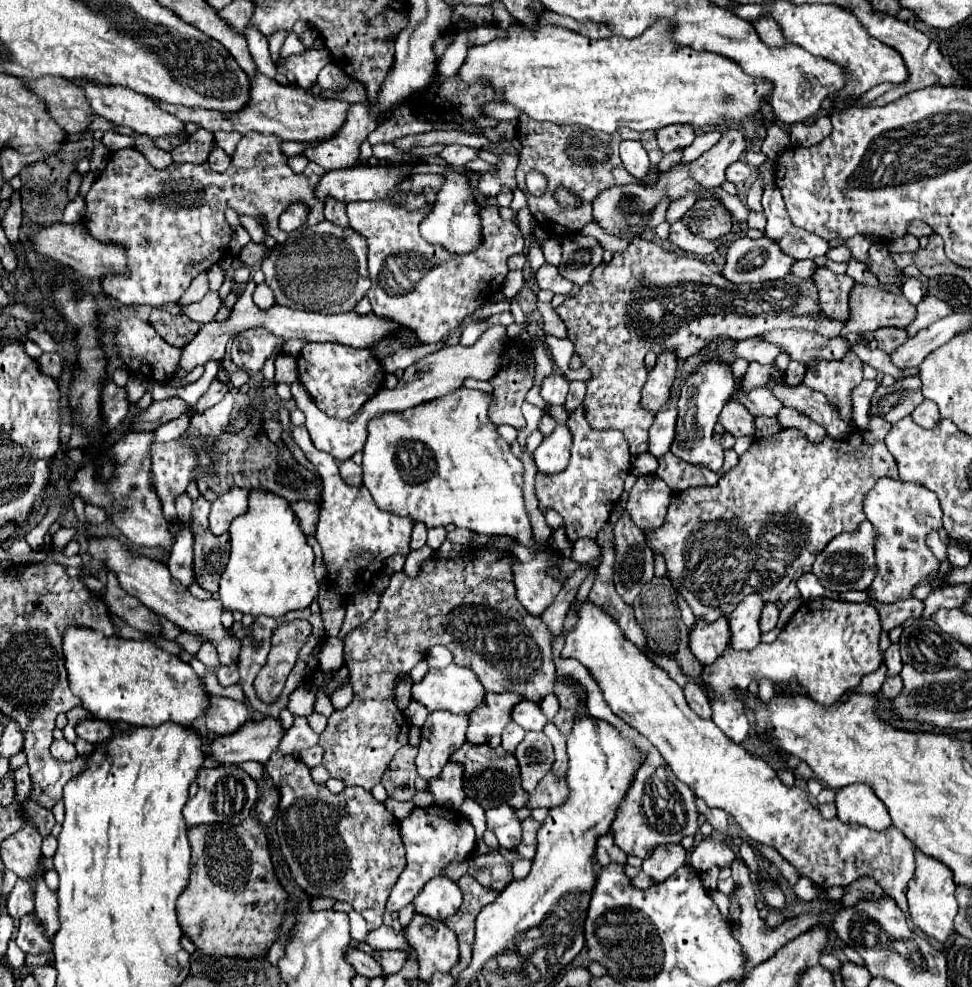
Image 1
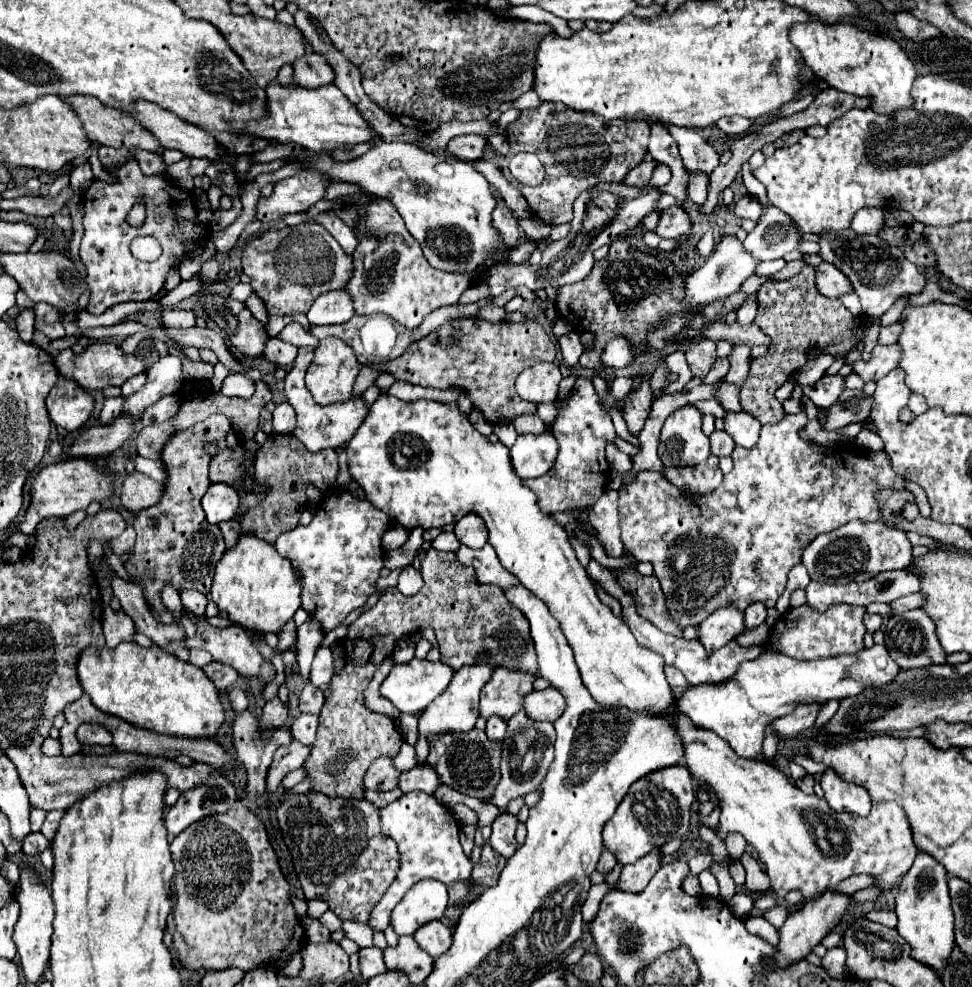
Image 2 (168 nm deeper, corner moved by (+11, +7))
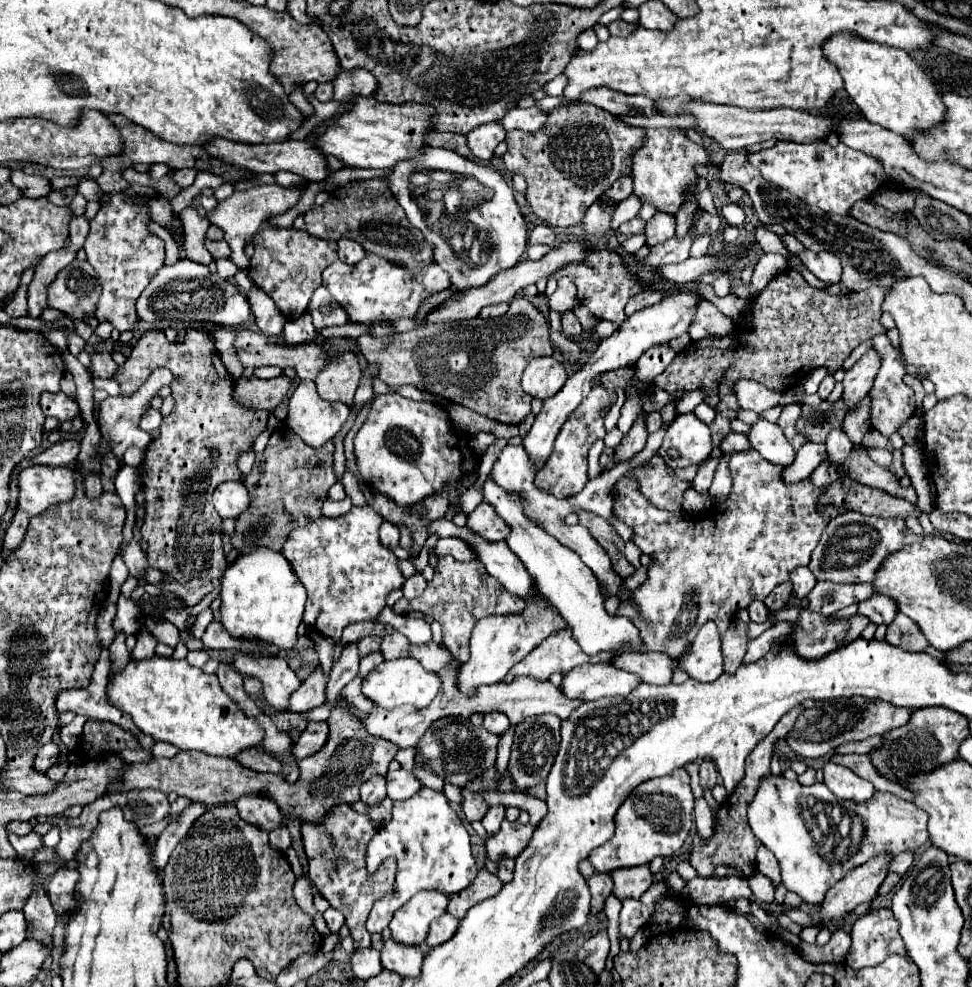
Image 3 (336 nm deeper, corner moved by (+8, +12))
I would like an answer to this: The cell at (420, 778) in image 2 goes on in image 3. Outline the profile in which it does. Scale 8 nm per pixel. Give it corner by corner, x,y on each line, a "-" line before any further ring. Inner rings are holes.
401,767
393,773
387,773
387,797
393,801
409,799
421,787
423,787
423,783
413,775
413,771
407,771

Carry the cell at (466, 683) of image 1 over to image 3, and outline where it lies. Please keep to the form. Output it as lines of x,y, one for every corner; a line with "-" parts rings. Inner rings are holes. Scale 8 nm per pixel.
413,657
383,661
375,671
371,671
371,675
363,679
363,693
383,709
401,707
401,705
413,705
419,709
427,707
435,699
439,687
441,687
439,673
423,669
423,665

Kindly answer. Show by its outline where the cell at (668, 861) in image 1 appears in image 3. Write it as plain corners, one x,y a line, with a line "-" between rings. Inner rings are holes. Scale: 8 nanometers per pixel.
641,865
641,867
625,867
619,871
611,873
613,877
613,895
617,899
639,899
641,893
645,893
649,889
649,885
653,883
653,873
649,871
649,865

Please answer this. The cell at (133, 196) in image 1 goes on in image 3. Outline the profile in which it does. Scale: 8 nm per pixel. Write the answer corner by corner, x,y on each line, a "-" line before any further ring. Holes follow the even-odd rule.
113,193
101,205
95,219
91,219
91,229
83,245
87,261
93,265
99,283
101,297
95,307
95,317
99,321
109,321
117,331
131,329
137,317
135,301
143,287
157,275
165,259
165,241
149,231
149,195
137,193
131,197
127,193

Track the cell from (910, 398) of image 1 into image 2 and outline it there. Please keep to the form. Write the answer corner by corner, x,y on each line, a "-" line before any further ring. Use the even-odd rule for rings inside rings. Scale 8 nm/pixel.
844,390
836,404
824,414
820,426
824,430
840,430
852,422
860,422
870,414
872,402
872,396
866,396
862,390

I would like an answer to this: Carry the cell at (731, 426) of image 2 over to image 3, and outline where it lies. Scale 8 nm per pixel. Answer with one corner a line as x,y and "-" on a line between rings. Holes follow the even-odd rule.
759,417
751,425
751,429
747,433
747,439
749,439
751,447
757,449
771,463
779,463
779,465
787,467
795,459
795,451
787,443
781,427
777,423
769,423
763,417

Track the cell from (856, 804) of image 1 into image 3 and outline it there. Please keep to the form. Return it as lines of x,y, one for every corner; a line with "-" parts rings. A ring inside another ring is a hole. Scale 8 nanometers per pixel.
829,761
823,765
823,773
825,773
825,785
839,799
865,803
875,793
873,785
869,781
861,779
859,775
855,775
851,769
847,769
843,765

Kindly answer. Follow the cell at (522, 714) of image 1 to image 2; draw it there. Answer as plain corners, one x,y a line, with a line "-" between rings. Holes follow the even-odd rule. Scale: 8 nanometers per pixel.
546,688
540,692
530,692
526,696
526,712
532,720
554,722
566,708
566,700
556,688

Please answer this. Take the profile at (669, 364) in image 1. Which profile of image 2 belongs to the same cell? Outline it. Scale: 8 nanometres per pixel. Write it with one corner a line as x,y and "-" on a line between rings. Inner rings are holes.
644,380
636,392
632,392
628,398
626,398
626,406
624,406
624,420
626,420
626,426
628,426
628,432
632,436
638,436
640,434
640,428
644,426
644,420
648,418
648,412
650,412
650,406
652,406
652,388
650,388
650,382

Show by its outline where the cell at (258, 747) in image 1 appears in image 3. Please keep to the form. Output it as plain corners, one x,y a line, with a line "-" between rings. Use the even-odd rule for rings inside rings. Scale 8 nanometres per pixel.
317,667
315,673
311,673
311,675
301,683
301,687
299,687
295,693
291,693
287,711
289,711
289,713
303,715
303,713
311,711
313,707
323,705
323,687
325,687
325,683
327,683
327,675
323,675
323,673
319,671
319,667

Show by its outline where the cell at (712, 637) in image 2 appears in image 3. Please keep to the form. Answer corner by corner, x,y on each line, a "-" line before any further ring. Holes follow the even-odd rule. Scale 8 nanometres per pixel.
707,621
701,627
689,655
683,657
681,667
689,673
691,679
699,681
715,681
723,673
721,635
713,621

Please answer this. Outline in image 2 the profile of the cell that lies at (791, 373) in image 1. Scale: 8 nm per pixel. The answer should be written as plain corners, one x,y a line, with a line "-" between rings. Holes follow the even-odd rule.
804,266
800,274
788,280
764,282
758,300
760,308
754,322
772,340
772,344
768,344
768,352
764,356
750,360
750,370
742,386
740,398
746,406
746,412
756,416
762,424
774,424
784,416
784,410
774,396
776,388
806,364
808,352
812,348
818,354
824,352
834,356
836,360
844,358
852,348
858,348
864,338
864,322
862,318
856,320
854,314
846,310
840,300
820,296
820,292
816,290
812,266

